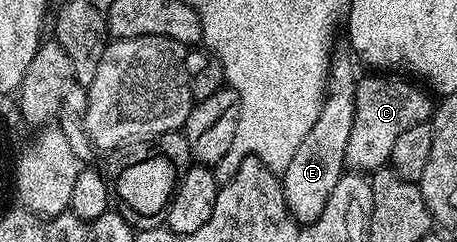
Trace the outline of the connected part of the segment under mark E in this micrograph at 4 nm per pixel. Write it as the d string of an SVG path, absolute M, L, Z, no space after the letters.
M335 56L331 60L330 76L326 78L326 98L322 100L320 115L316 115L316 123L312 123L312 131L304 135L300 147L296 147L296 155L292 155L288 167L280 174L284 199L299 226L311 225L313 221L320 219L328 203L328 195L332 195L332 190L336 188L336 183L347 168L346 152L348 135L352 135L356 84L355 62L347 57Z

